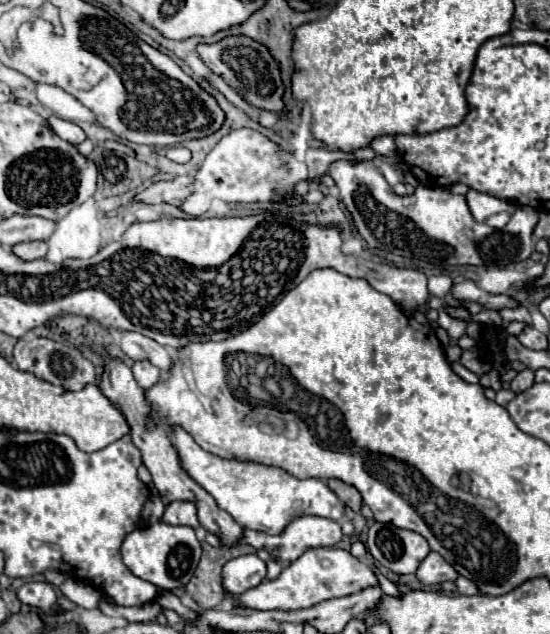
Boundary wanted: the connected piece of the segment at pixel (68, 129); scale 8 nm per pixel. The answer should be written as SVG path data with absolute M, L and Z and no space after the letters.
M51 117L53 119L53 131L61 137L61 139L65 139L65 141L69 141L69 143L75 143L75 145L79 145L81 141L85 141L85 133L83 133L83 129L79 127L79 125L73 125L73 123L69 123L69 121L61 121L59 117Z

